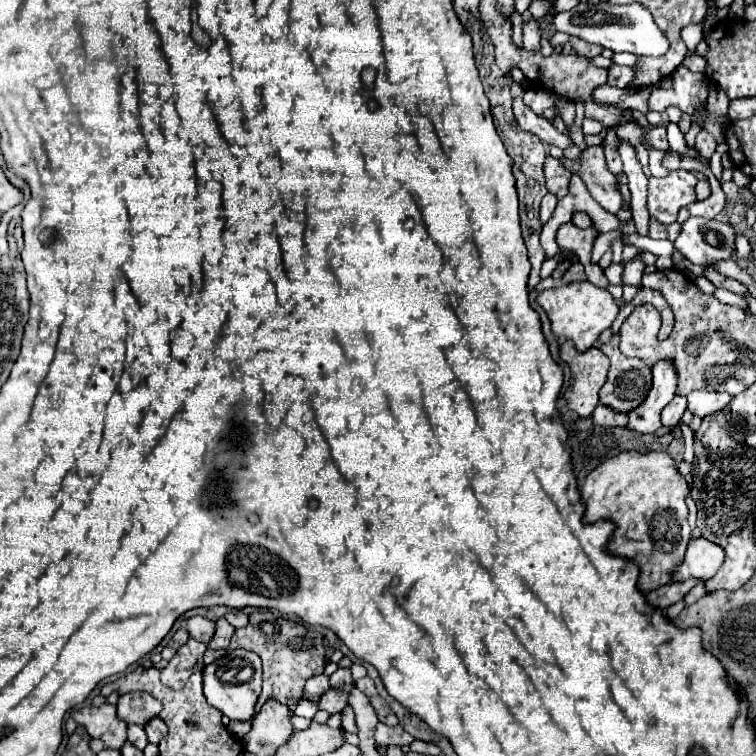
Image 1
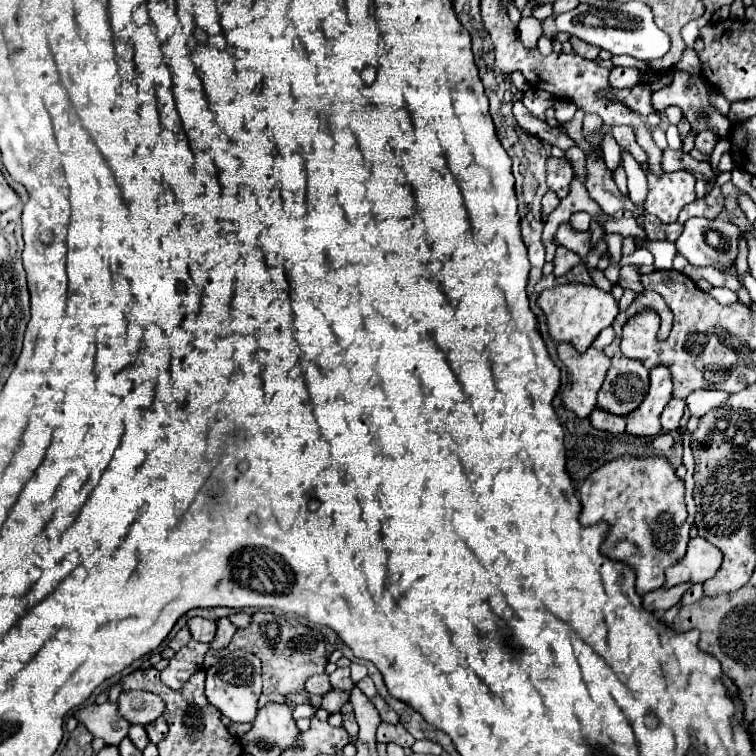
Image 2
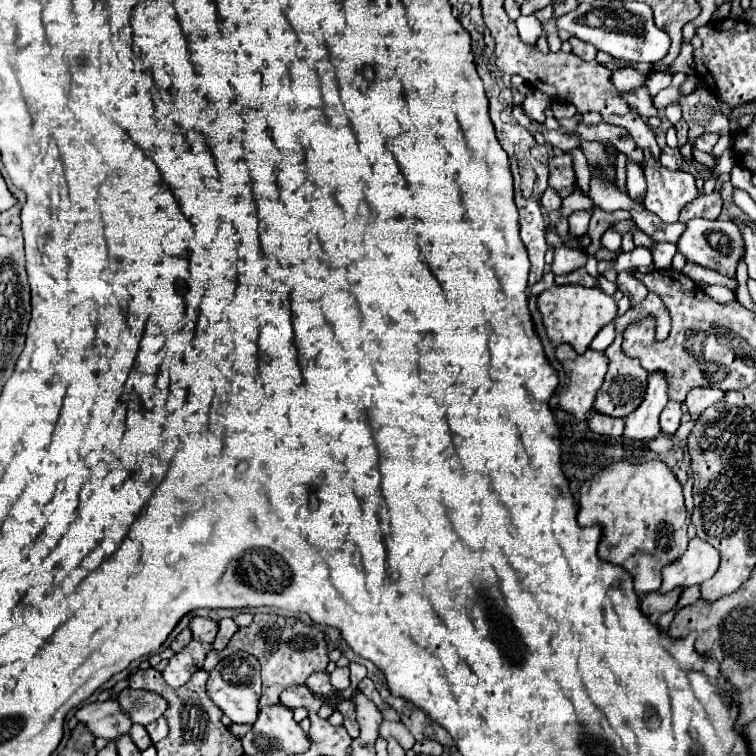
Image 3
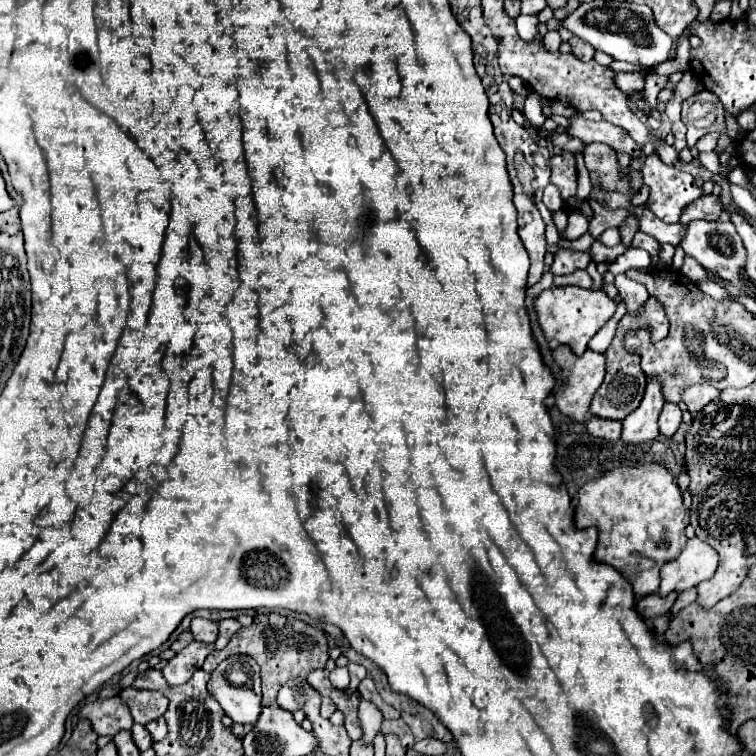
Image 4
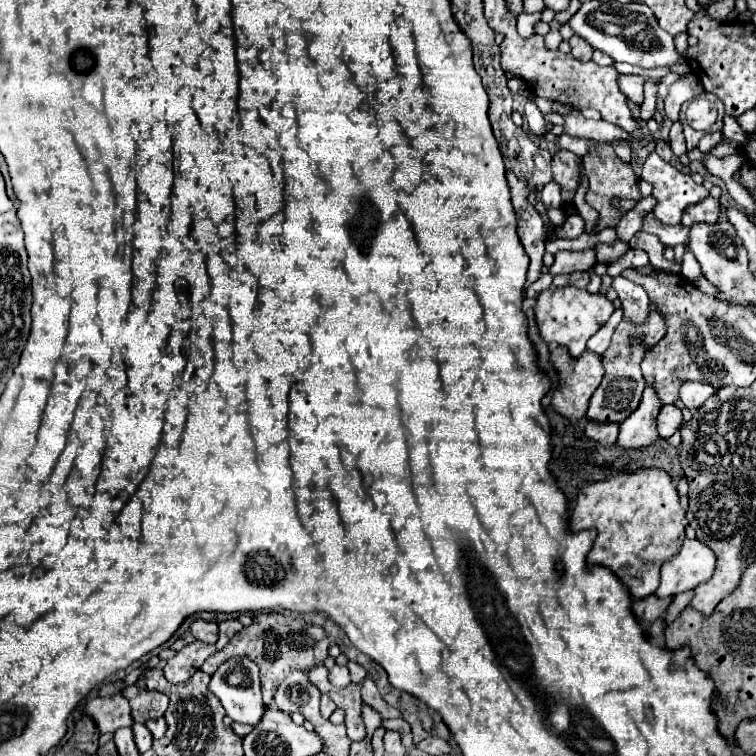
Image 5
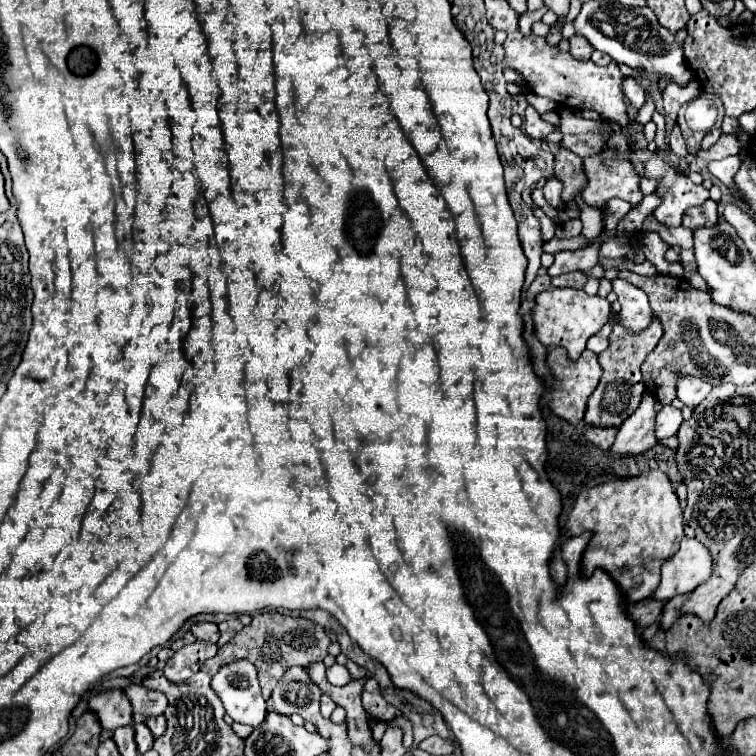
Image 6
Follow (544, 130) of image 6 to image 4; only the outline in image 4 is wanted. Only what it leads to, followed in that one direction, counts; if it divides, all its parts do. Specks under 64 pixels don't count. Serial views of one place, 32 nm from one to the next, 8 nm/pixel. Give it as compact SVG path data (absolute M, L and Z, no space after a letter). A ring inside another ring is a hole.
M530 92L528 98L526 98L526 104L524 104L524 116L528 118L528 122L536 128L540 128L546 120L546 116L542 114L542 104L540 104L540 94L538 92Z

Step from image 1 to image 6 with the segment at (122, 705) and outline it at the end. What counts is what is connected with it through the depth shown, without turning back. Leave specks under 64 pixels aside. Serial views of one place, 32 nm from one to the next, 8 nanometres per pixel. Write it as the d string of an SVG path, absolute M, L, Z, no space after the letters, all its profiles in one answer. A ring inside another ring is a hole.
M130 684L124 692L134 708L134 722L146 722L152 716L160 716L168 706L168 698L162 692L148 690L140 684Z

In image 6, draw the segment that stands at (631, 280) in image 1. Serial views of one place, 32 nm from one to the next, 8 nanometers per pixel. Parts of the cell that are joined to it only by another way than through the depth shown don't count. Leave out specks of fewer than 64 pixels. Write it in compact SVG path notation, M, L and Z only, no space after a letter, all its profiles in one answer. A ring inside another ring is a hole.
M616 278L612 282L612 290L616 292L622 310L620 310L620 324L624 324L626 328L638 332L642 328L646 328L652 320L652 308L648 304L648 296L646 292L642 292L642 288L636 288L634 284L630 284L628 280Z

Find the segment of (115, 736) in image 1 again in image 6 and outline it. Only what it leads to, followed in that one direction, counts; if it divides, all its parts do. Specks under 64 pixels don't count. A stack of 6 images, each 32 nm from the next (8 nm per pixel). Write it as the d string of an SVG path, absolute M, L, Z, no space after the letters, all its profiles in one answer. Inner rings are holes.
M122 690L96 694L88 700L88 710L96 714L102 730L116 730L132 724L132 706Z

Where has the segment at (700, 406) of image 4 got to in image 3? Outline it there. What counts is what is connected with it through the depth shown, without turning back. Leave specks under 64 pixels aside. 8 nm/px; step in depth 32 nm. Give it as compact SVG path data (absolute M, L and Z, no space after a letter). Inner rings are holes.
M694 388L688 392L684 404L688 406L688 412L692 416L700 416L706 408L710 408L712 404L718 404L720 400L724 400L724 392L716 390L716 388Z

